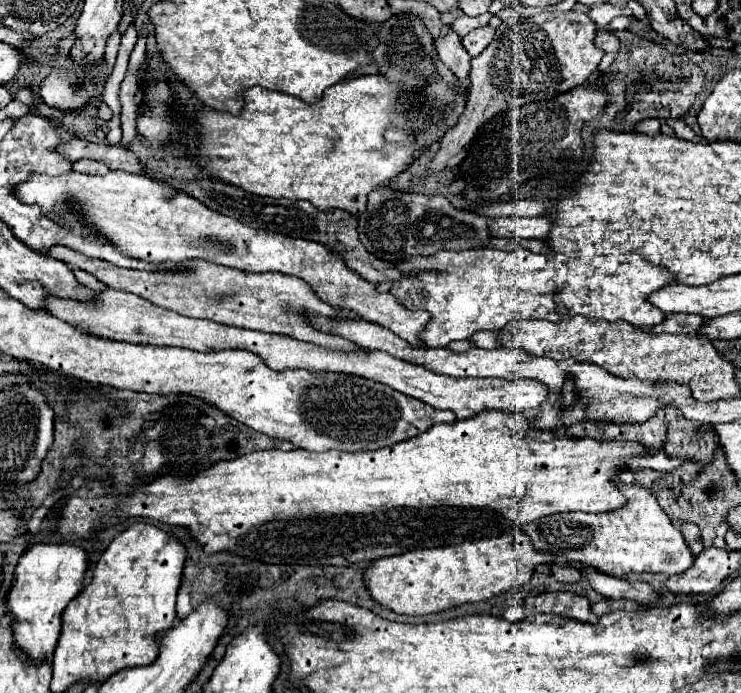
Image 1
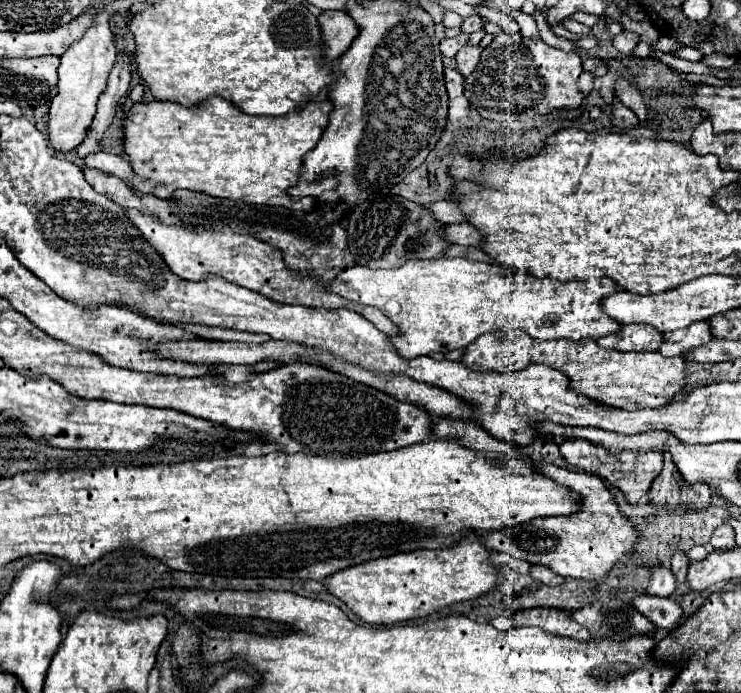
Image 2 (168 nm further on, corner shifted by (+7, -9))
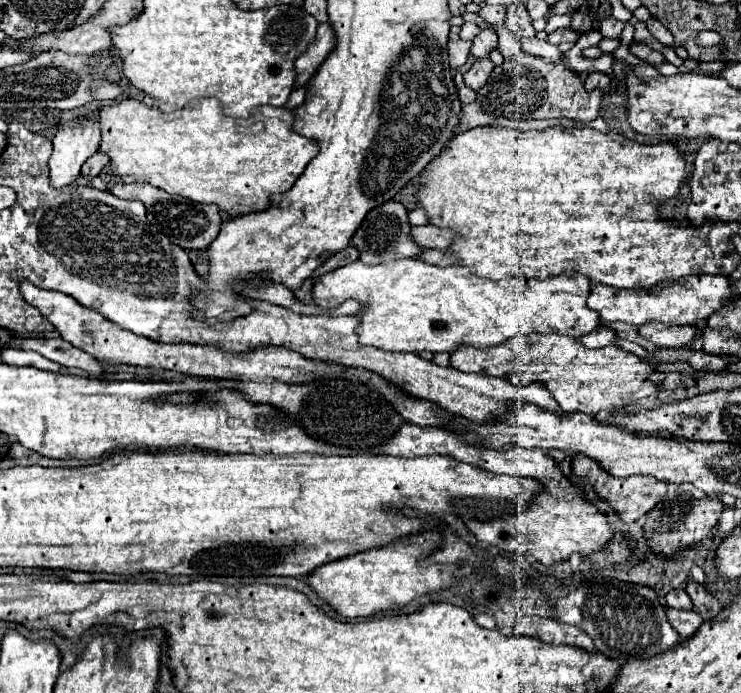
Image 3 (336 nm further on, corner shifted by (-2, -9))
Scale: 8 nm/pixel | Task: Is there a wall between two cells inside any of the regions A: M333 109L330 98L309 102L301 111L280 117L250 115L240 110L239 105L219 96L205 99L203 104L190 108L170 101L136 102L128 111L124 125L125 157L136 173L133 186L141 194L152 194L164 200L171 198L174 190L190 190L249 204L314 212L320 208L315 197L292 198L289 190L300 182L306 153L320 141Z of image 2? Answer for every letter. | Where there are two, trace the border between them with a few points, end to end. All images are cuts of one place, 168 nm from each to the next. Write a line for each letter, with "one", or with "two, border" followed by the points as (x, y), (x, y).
A: one

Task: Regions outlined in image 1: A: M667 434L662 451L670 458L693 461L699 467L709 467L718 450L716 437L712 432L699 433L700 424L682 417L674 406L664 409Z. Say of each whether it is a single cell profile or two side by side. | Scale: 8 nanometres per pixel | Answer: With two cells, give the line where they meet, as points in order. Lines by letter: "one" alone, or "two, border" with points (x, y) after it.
A: one

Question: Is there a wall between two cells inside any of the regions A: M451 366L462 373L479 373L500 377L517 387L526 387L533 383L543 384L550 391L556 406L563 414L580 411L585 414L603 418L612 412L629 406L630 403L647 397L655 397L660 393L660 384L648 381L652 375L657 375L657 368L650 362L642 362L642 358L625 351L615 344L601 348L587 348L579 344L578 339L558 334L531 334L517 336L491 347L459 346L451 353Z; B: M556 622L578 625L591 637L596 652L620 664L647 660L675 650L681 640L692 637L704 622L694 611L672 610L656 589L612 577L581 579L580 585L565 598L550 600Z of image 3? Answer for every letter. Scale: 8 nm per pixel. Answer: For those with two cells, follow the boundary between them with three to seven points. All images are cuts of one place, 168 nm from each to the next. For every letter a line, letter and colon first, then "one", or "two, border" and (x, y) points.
A: one
B: two, border (666, 607), (666, 616), (672, 628), (682, 639)

